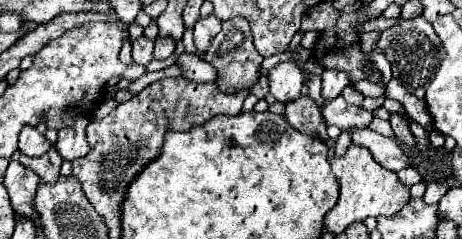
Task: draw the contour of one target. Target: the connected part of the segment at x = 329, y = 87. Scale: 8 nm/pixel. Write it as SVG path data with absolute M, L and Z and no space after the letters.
M323 71L323 91L321 95L325 99L333 99L337 97L345 87L349 85L349 75L345 75L343 71Z

